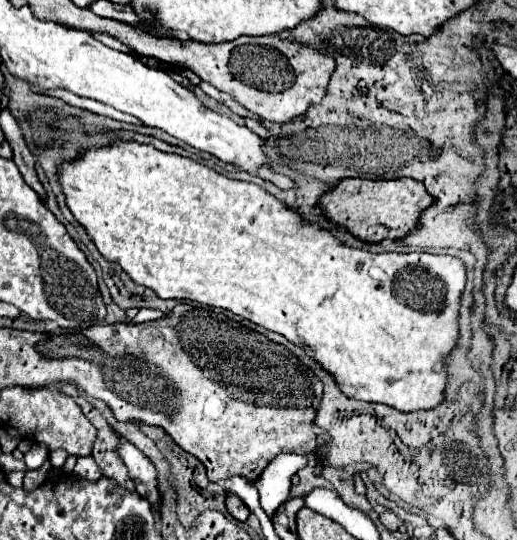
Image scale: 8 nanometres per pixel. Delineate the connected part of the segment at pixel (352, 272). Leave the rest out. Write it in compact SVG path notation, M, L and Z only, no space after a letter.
M115 139L111 145L105 147L87 147L81 149L77 159L61 161L57 165L59 185L65 195L65 203L73 217L85 227L87 235L97 245L99 253L113 263L119 263L123 271L143 287L153 289L161 299L189 299L203 305L229 309L231 313L253 321L269 331L281 333L291 343L301 347L311 359L323 365L335 381L339 383L341 391L353 399L371 401L371 403L385 403L399 411L417 411L417 409L431 409L439 405L445 389L445 357L455 347L457 341L457 311L459 311L459 297L465 287L465 265L449 255L429 255L429 253L369 253L363 249L351 249L339 243L329 231L319 229L317 225L303 223L299 215L289 209L285 203L277 201L265 189L257 187L255 183L235 181L219 175L217 171L175 153L163 153L153 145L143 145L137 141L119 141Z

